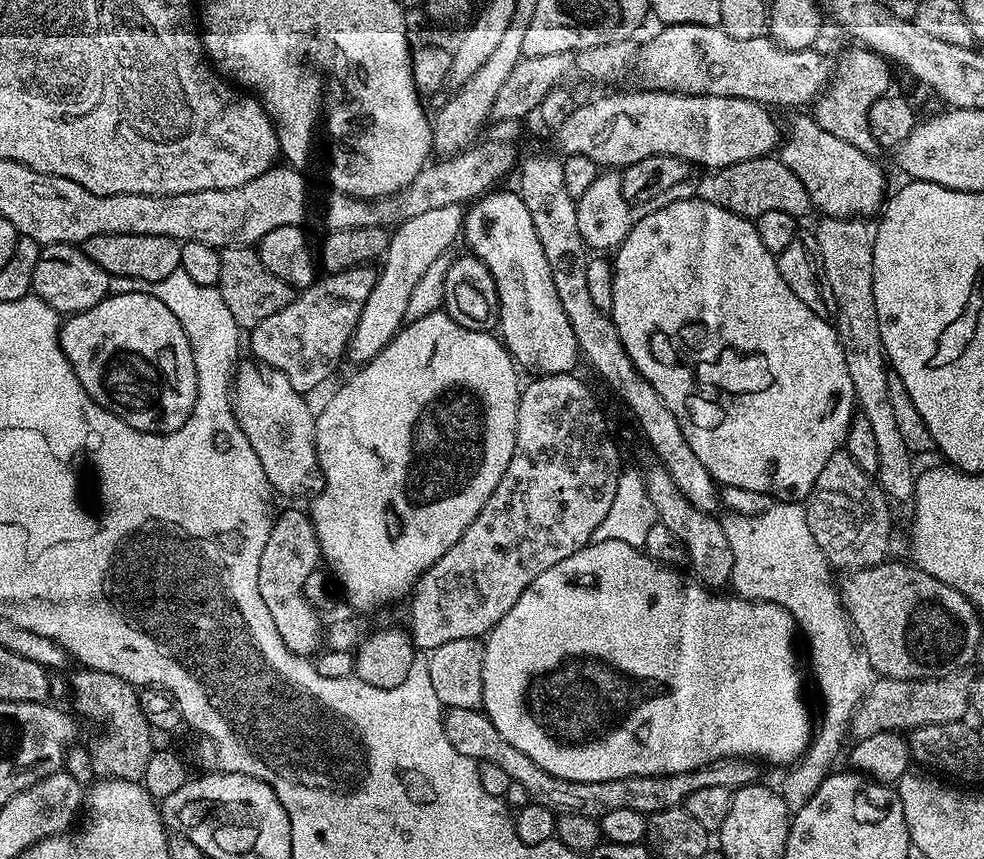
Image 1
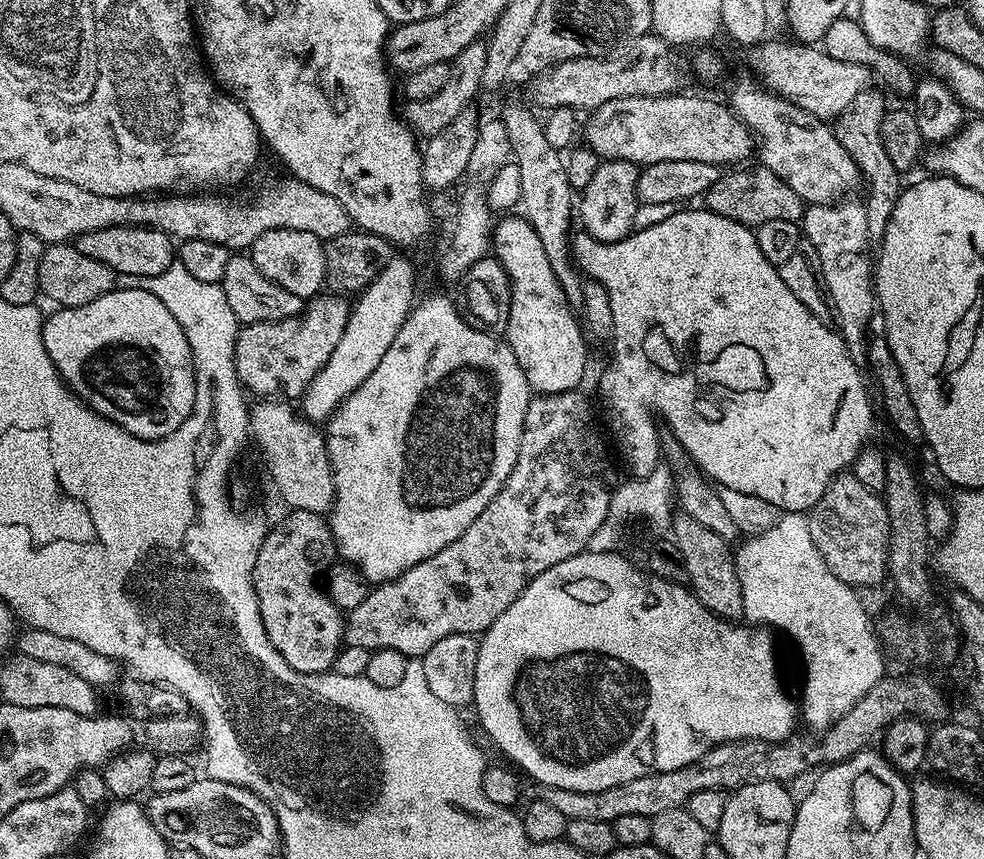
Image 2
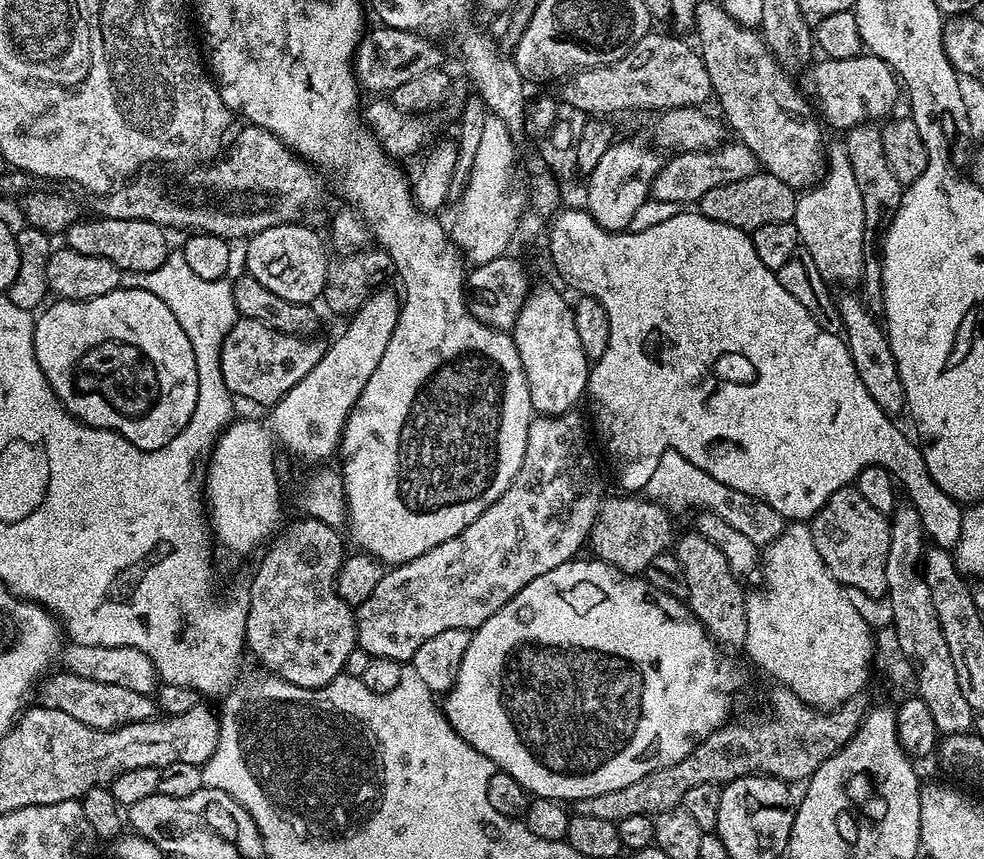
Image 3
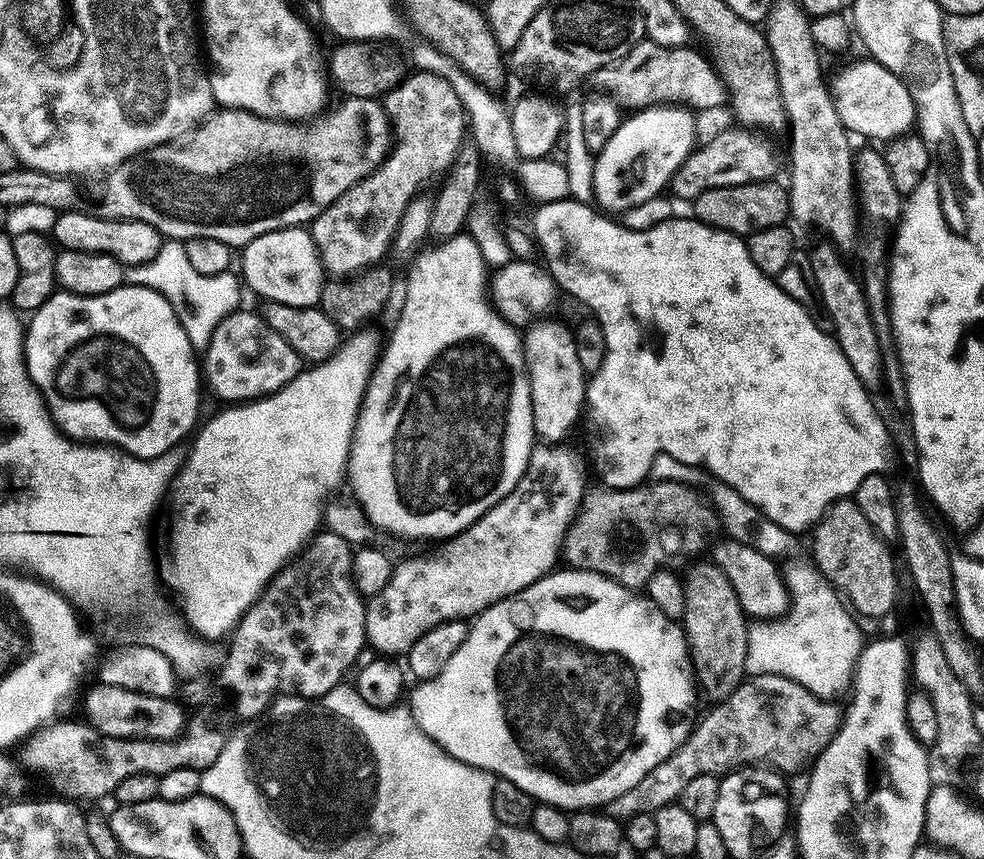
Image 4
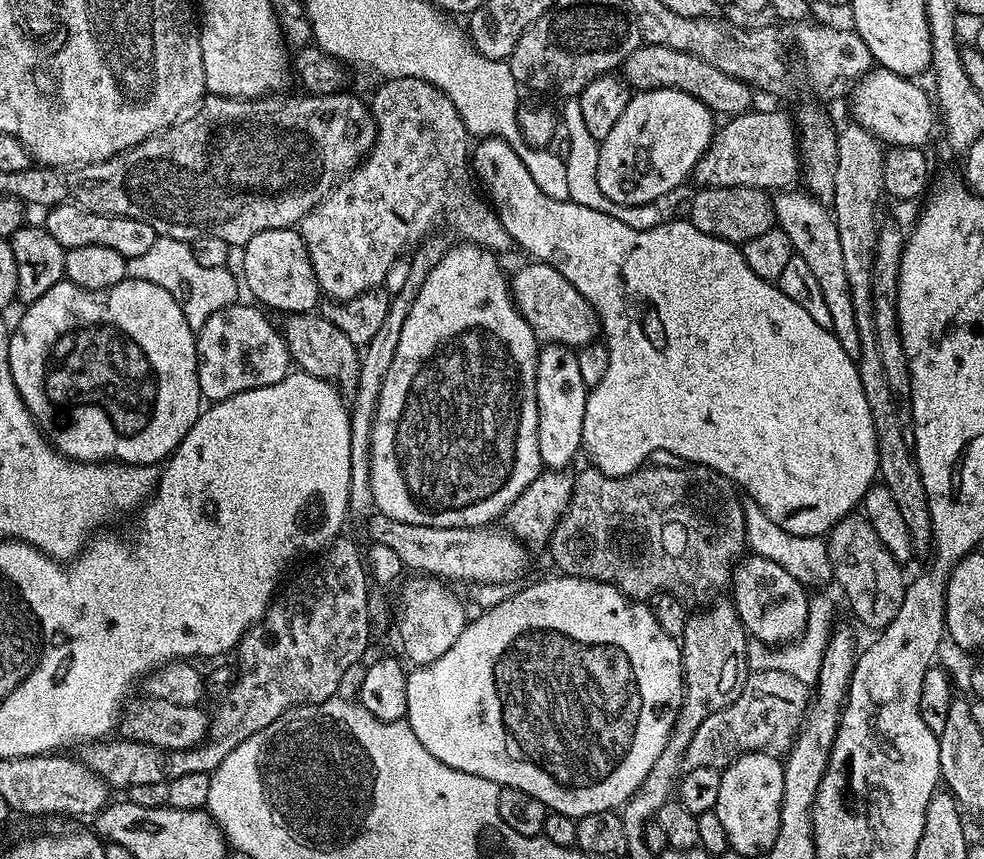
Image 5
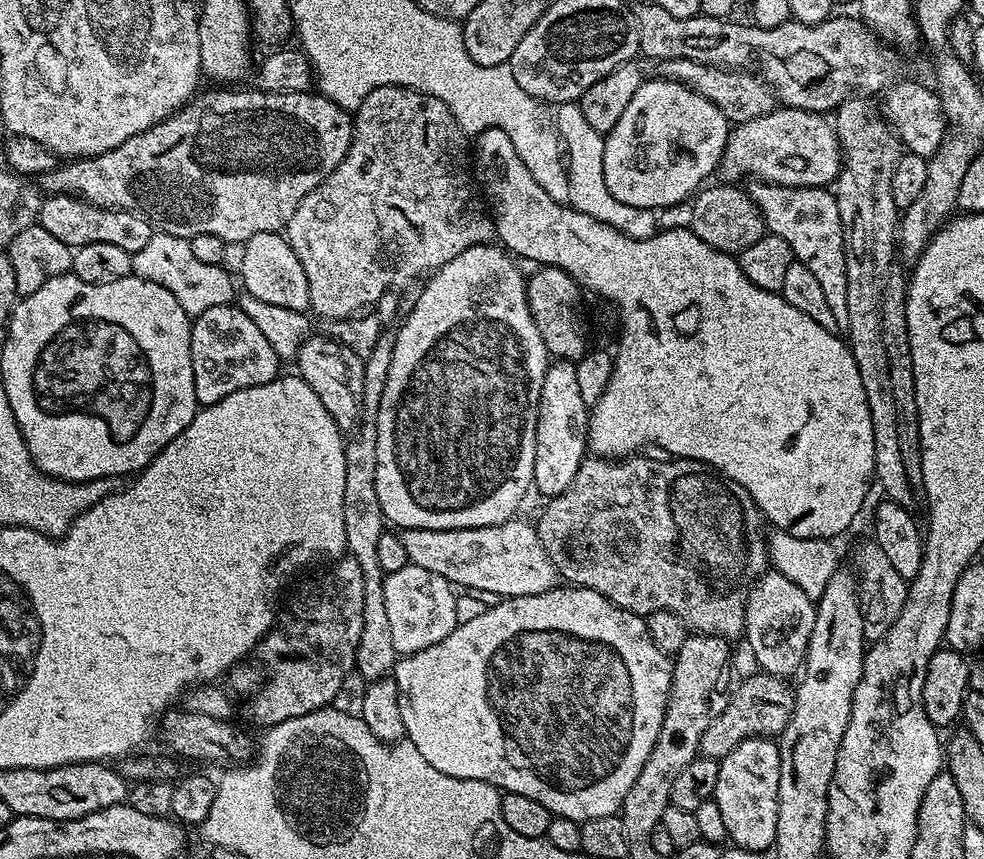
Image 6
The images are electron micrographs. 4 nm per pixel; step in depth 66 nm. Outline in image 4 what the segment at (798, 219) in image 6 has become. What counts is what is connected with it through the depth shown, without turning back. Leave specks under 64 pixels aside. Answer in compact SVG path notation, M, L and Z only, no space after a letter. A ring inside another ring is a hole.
M823 243L810 248L810 255L816 285L820 288L824 309L832 323L831 331L842 354L846 354L850 366L854 366L854 374L858 374L865 388L875 389L875 384L880 384L884 375L884 355L880 353L878 334L874 334L874 322L870 322L870 310L866 306L864 290L853 270L851 272L844 265L844 260L840 257L843 255L831 243Z

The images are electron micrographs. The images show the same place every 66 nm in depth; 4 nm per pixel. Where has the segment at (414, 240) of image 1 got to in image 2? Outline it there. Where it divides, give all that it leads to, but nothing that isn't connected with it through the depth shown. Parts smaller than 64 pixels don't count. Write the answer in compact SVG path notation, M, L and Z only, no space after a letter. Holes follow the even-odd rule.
M394 254L384 269L376 275L374 282L364 287L364 291L355 297L348 313L346 330L342 330L342 338L338 338L338 346L334 346L334 354L330 354L330 362L322 366L320 373L315 376L308 387L304 389L302 403L303 415L309 421L327 421L335 413L340 403L351 392L358 390L370 374L374 374L374 366L382 362L382 354L390 350L398 330L402 330L402 322L412 312L417 303L416 268L407 260L404 254Z

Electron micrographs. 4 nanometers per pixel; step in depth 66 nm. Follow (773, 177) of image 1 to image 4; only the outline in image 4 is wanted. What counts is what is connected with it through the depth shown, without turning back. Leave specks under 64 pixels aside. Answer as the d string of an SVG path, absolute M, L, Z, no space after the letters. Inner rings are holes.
M763 180L742 186L722 186L706 190L706 194L698 194L698 198L691 201L691 215L718 230L726 230L741 238L750 237L758 230L784 224L789 219L788 193L783 183L776 183Z

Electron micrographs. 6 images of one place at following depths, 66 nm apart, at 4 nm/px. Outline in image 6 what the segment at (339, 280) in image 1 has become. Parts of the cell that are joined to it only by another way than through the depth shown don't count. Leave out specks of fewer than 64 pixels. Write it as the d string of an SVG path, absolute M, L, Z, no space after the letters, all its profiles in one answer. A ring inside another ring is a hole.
M235 303L210 306L192 320L190 362L194 366L194 394L200 406L222 402L222 398L243 388L262 386L282 372L282 361L274 354L274 346L266 342L262 330Z

